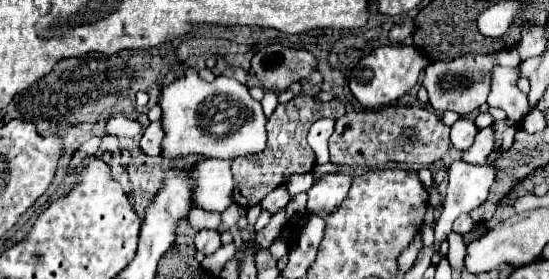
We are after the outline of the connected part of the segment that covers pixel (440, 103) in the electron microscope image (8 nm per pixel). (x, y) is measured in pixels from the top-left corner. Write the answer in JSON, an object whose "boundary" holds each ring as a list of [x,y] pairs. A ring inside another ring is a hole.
{"boundary":[[[502,50],[494,56],[468,56],[468,58],[456,58],[452,62],[432,62],[426,70],[424,70],[424,86],[428,90],[428,98],[430,98],[430,106],[438,112],[444,110],[454,110],[460,116],[468,116],[472,112],[478,110],[478,106],[482,106],[486,102],[486,96],[490,92],[490,68],[500,64],[506,66],[508,62],[508,50]]]}

